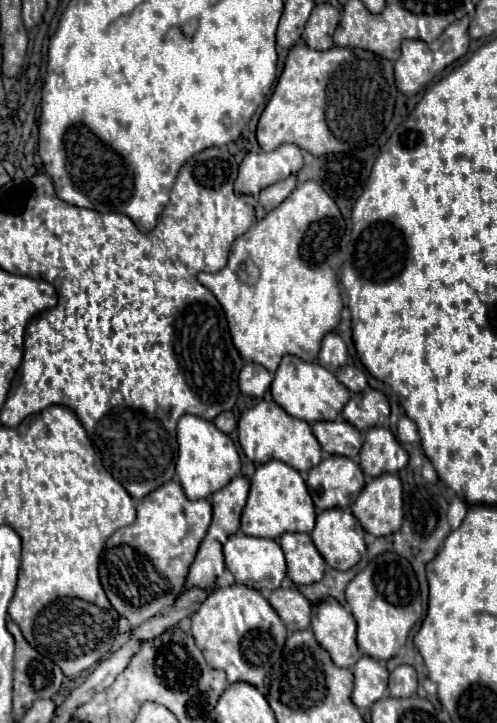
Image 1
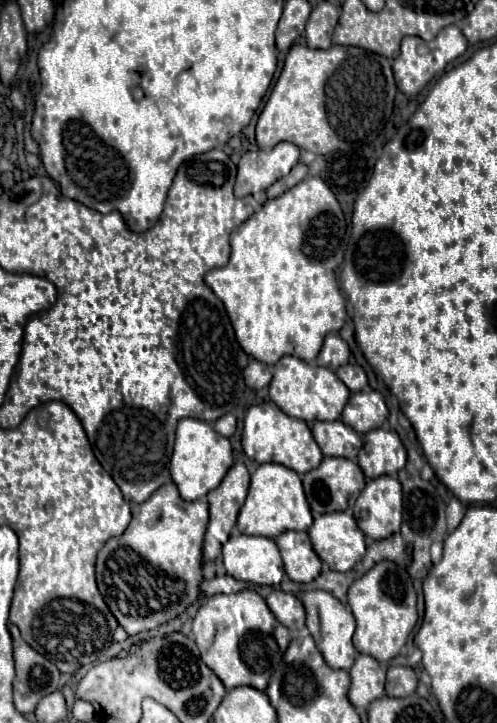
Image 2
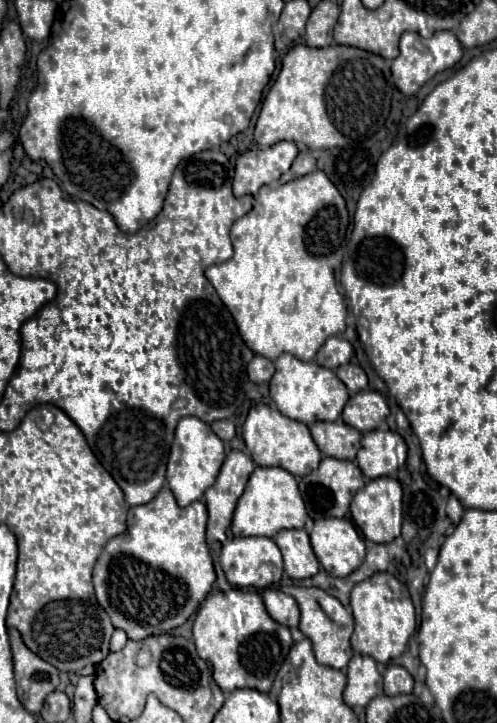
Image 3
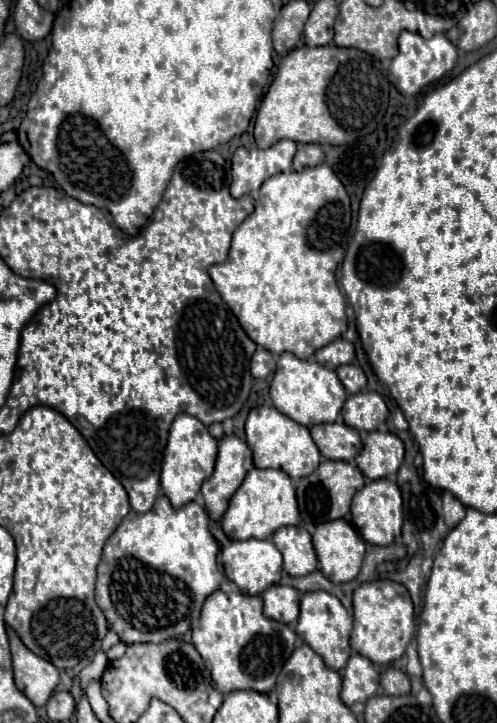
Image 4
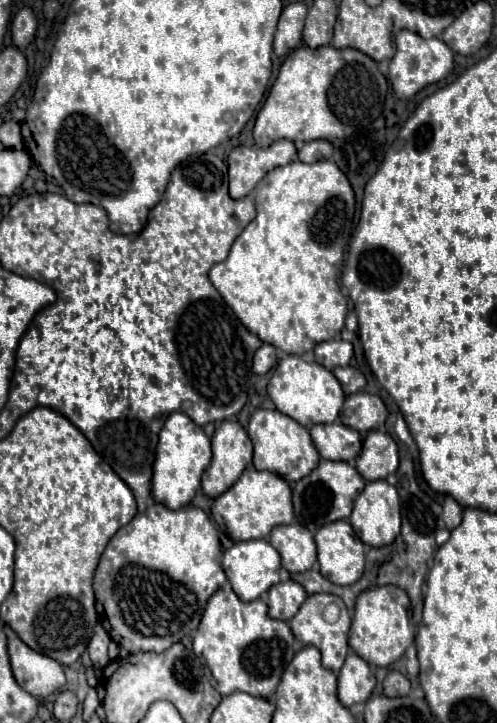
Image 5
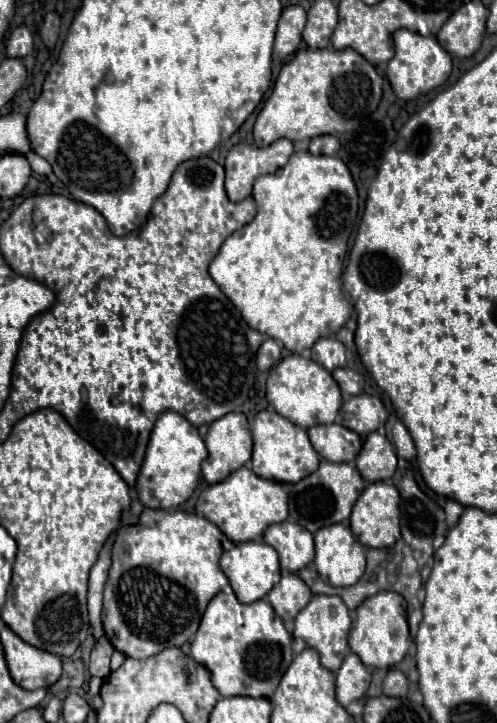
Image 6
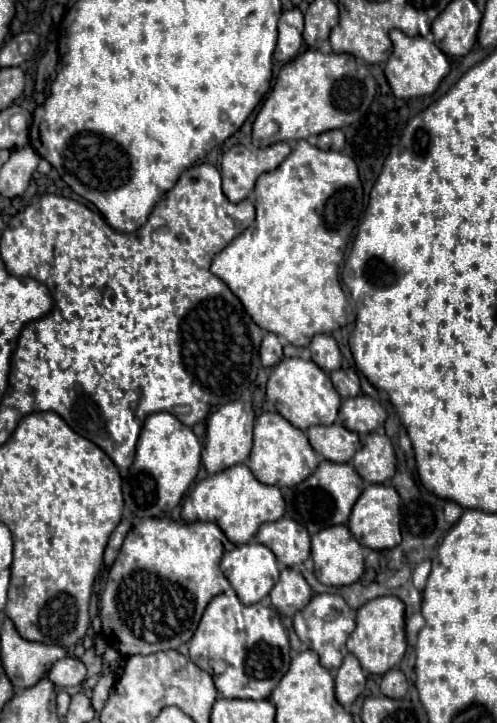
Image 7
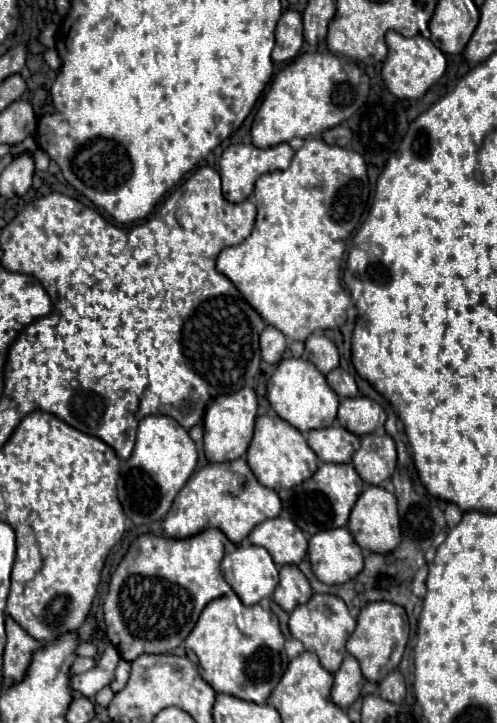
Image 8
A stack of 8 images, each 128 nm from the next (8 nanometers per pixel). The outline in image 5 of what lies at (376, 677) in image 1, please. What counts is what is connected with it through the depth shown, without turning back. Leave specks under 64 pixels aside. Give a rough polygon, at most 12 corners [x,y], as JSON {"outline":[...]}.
{"outline":[[352,652],[338,674],[344,706],[366,702],[376,676]]}

